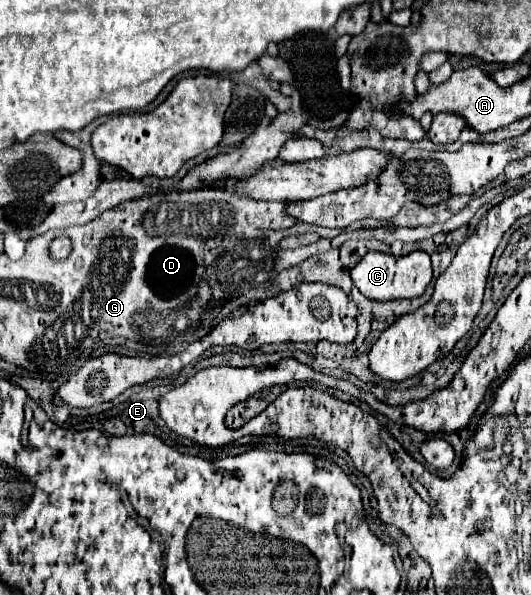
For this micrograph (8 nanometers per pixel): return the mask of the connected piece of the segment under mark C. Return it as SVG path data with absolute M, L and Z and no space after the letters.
M417 250L399 258L381 252L367 252L363 260L351 270L351 278L359 292L371 300L387 302L395 298L417 298L431 282L431 258L429 254Z

